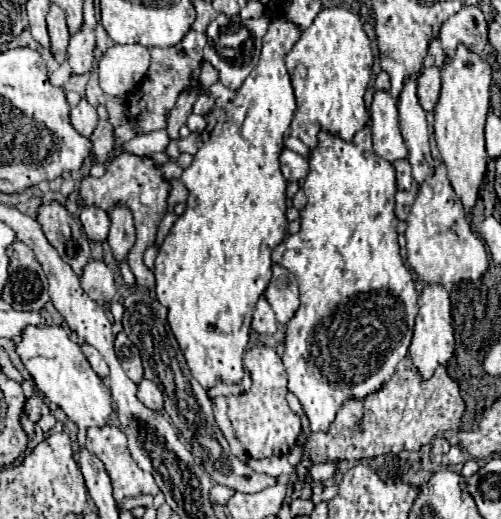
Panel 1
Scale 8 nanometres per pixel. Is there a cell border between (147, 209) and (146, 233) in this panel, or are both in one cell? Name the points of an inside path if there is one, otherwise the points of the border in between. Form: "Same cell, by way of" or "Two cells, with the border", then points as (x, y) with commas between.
Same cell, by way of (150, 233)

